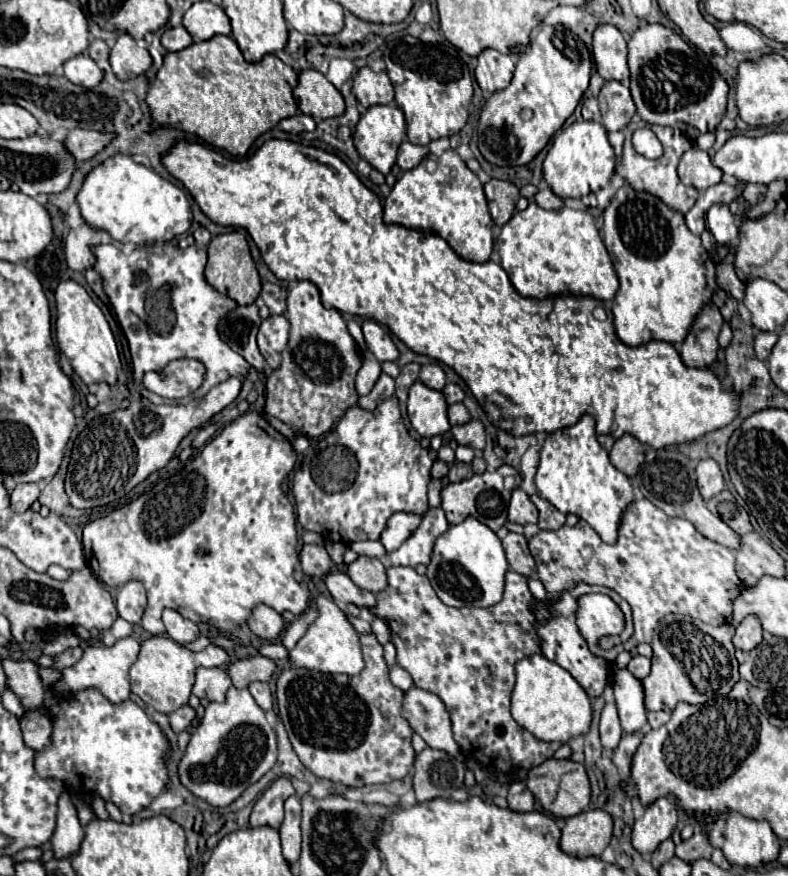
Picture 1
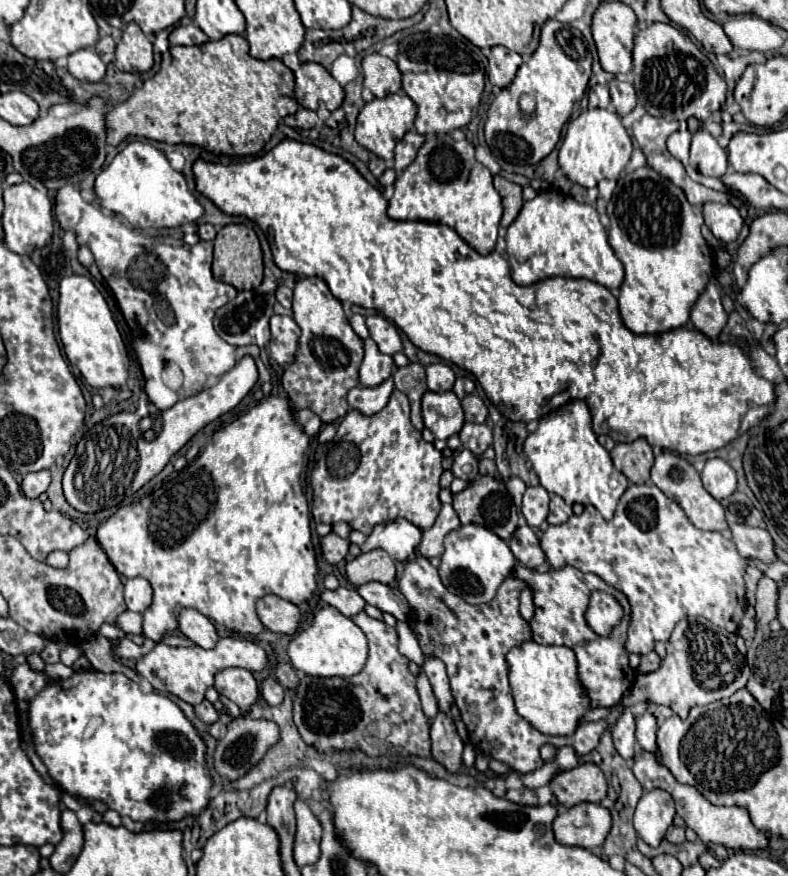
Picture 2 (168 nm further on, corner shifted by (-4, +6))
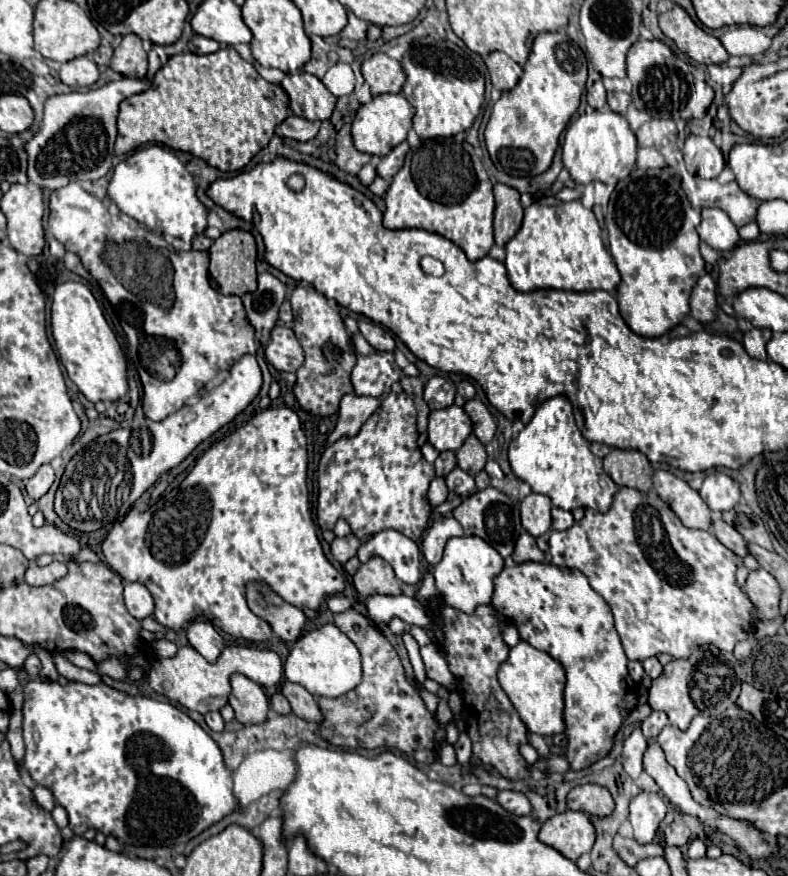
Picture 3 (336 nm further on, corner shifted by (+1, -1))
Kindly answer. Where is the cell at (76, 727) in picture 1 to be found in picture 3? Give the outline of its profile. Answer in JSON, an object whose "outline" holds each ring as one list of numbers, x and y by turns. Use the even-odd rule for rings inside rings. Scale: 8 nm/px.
{"outline":[[31,680,23,688,25,692,25,704,23,704,23,738,25,738,25,758,23,764,31,778,37,784,47,786,57,804,61,804,67,814,69,814,69,826,77,836,83,836,87,828,95,828,103,832,105,836,115,836,115,838,125,838,133,846,183,846,197,834,201,834,205,828,211,824,219,822,223,816,239,808,237,798,231,792,231,772,223,764,223,756,219,746,213,742,213,738,197,724,193,722,185,712,175,708,169,702,153,700,147,696,129,696,117,688,111,688,103,682,99,684,81,684,81,682,69,682,65,686,53,682,53,680]]}

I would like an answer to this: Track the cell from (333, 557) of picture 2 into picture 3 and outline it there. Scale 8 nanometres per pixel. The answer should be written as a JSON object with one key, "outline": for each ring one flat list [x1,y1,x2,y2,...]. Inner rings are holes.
{"outline":[[349,534,349,536,345,536,345,538,335,538,335,540,331,542,331,556,333,556,337,562,345,564,351,556,357,554,357,548,359,548,359,540,357,540,353,534]]}

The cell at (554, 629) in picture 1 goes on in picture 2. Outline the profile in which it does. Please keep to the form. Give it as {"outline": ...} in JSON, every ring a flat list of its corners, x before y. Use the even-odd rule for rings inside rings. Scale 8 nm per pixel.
{"outline":[[516,565,510,573,516,579,522,579,526,587,530,587,534,595,534,617,530,619,532,639,540,645,566,645,576,653,576,659,582,667,588,667,584,671,578,671,580,685,586,689,586,697,590,699,590,707,612,707,618,705,622,695,632,687,634,683,634,671,628,665,628,653,626,653,626,629,630,623,630,605,628,599,608,587,598,575,594,573,582,573,580,569,566,565,562,569,550,569,550,571,536,571,522,565],[592,591,606,591,610,593,624,609,624,619,614,627,610,637,600,637,592,629,588,629,586,623,586,609,588,609,588,593]]}

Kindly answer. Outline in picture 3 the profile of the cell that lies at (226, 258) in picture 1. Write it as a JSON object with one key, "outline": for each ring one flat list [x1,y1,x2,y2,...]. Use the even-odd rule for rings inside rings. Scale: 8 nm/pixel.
{"outline":[[229,230,223,232,213,246,209,248,211,254,211,280,219,286,221,294,235,294,235,296,243,296,247,292,255,292,257,290,257,272,255,272,255,262,257,262,257,246,255,246,255,238,253,234,245,232,245,230]]}

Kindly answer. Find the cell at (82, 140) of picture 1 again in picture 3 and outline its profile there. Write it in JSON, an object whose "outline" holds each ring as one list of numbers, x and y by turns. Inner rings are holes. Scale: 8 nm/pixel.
{"outline":[[223,46,215,54,181,52,171,56,153,76,151,86,135,96,125,98,119,104,117,142,115,154,127,154,141,144,163,144,173,150,189,152,209,166,223,172,237,172,249,164,249,160,269,144,275,128,289,116,289,96,281,84,263,80,253,64,245,60,233,46]]}

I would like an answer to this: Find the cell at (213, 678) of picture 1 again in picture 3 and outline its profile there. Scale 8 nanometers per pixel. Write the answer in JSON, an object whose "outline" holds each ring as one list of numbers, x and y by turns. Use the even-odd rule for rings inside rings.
{"outline":[[233,674,231,678,229,704,235,710,235,718,241,724,261,724,269,714,269,698,263,688,243,674]]}

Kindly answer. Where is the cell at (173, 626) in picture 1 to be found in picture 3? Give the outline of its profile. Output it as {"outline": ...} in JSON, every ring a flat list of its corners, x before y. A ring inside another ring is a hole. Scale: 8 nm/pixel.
{"outline":[[195,620,189,624,187,640,209,662,215,662,223,650,223,638,213,628,213,624,205,620]]}

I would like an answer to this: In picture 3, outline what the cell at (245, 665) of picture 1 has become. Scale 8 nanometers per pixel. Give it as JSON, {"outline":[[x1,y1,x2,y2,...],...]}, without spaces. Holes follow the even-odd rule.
{"outline":[[285,682,281,688,281,694,289,700,293,712,299,718,305,718,309,722,321,722,321,712,317,708,315,696,311,696,303,686,293,684,293,682]]}

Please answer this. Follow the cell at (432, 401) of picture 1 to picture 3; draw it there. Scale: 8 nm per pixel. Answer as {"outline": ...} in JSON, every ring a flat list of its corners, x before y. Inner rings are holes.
{"outline":[[451,404,429,414,429,442,439,450,457,450,471,434,471,422,463,408]]}

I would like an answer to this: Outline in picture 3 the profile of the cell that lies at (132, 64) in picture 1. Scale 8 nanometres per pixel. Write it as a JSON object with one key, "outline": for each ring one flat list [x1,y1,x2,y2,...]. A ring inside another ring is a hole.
{"outline":[[135,34,123,36,111,58,111,70,127,78,145,78,147,74,147,52]]}

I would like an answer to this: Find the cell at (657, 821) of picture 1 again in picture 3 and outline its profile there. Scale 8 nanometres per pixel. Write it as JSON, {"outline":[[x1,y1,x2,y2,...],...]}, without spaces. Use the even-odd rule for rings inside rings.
{"outline":[[641,792,637,794,633,800,631,800,631,826,633,826,633,832,635,832,635,840,639,844,649,844,663,818,665,818,665,802,659,794,653,794,653,792]]}

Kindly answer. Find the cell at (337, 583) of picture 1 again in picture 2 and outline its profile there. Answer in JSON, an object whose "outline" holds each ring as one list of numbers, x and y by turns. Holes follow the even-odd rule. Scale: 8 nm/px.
{"outline":[[372,581,372,583,360,585,358,593,366,599,368,605,378,607,382,613,392,613,398,621,410,619,410,605,406,603,406,597,398,591,398,587]]}

